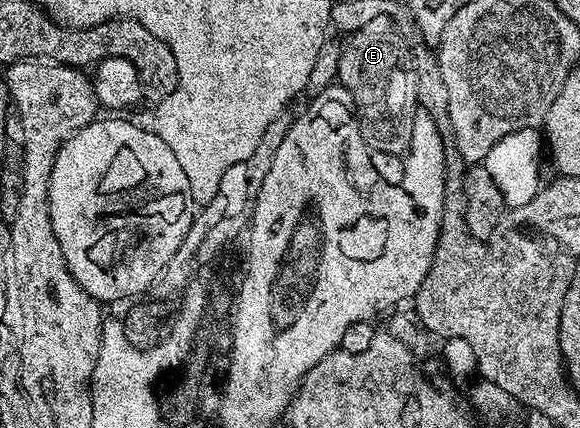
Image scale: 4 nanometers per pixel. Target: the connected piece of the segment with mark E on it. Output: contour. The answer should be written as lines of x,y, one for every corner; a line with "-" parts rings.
383,16
374,18
366,26
356,29
343,41
340,50
340,61
338,62
338,83
341,88
346,89
352,95
352,107
358,113
360,121
360,133
364,144
373,153
389,152
392,156
403,157
407,153
412,141
414,130
414,118
417,109
404,108
404,103
415,101
416,86
414,83
414,72
410,67
410,60
404,57
404,44
396,33
397,25

